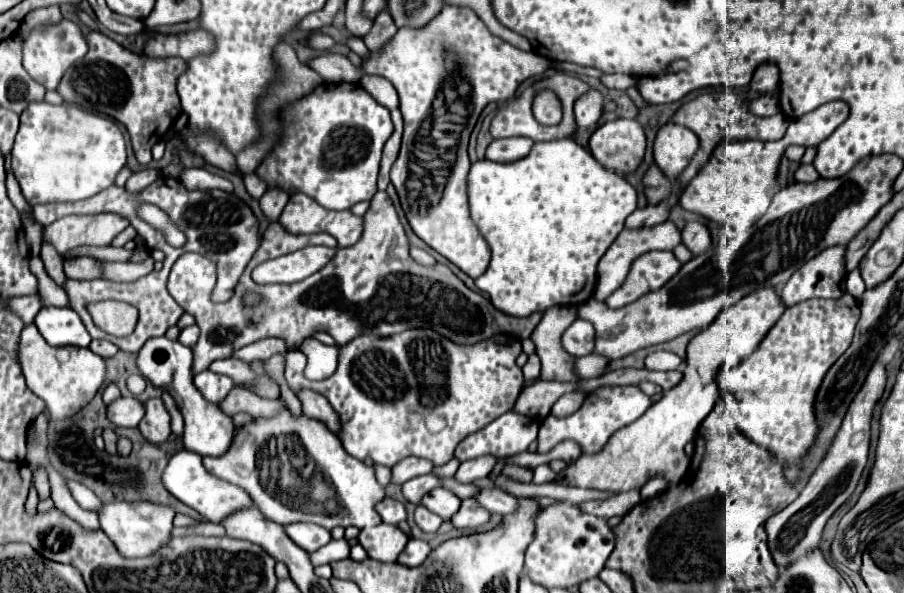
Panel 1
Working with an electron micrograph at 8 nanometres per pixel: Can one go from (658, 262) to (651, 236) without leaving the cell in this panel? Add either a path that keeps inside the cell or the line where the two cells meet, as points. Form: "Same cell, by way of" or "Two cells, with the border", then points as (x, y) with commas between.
Two cells, with the border (605, 302), (616, 289), (622, 286), (622, 283), (627, 279), (628, 273), (631, 271), (632, 263), (638, 257), (659, 250), (672, 251)

